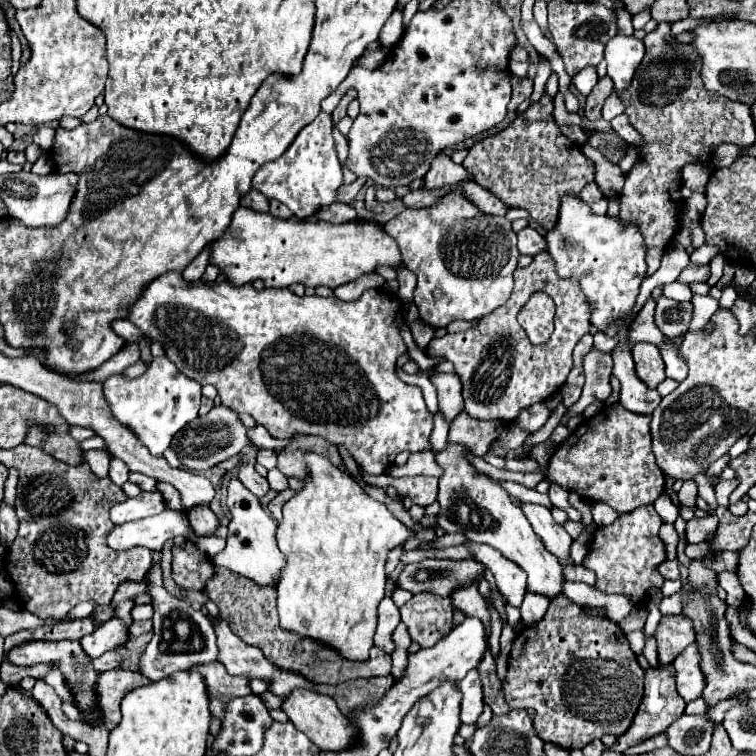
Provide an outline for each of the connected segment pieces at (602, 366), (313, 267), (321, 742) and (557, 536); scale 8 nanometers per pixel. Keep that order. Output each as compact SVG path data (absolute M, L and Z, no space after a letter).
M592 349L584 357L584 373L586 373L586 383L584 383L581 397L565 413L560 425L565 425L570 417L583 413L592 402L608 399L608 395L612 393L610 385L612 353Z
M238 207L232 223L226 227L226 233L210 243L210 265L216 265L226 281L238 287L262 279L266 287L276 289L290 287L294 283L302 283L306 287L326 285L334 289L364 273L376 271L378 265L396 269L402 265L402 255L396 241L382 229L382 225L372 221L330 225L318 219L278 219L270 213Z
M294 689L284 701L282 701L282 711L288 715L290 723L302 731L306 737L310 737L310 741L314 745L318 745L320 749L326 751L340 751L346 749L346 745L350 745L356 737L356 729L352 729L348 717L344 717L340 713L340 709L336 707L336 701L328 695L310 691L310 689Z
M524 503L522 505L522 511L526 515L526 519L530 521L530 525L534 527L536 535L542 539L544 547L554 555L558 557L558 561L562 565L574 565L574 561L570 559L570 543L572 543L572 537L564 531L562 525L558 525L550 511L542 505L528 505Z

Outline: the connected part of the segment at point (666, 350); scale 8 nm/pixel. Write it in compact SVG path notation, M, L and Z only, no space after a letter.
M664 343L664 345L660 347L660 353L662 353L662 359L664 359L664 363L666 363L666 377L670 377L670 379L674 379L674 381L678 381L678 383L684 381L688 369L686 369L686 363L676 355L674 347L670 347L668 343Z

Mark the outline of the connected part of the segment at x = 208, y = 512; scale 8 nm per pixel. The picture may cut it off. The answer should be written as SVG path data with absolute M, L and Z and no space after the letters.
M196 505L194 509L188 511L188 517L190 517L190 525L202 537L212 535L214 529L218 527L218 519L216 519L214 511L210 509L210 505Z

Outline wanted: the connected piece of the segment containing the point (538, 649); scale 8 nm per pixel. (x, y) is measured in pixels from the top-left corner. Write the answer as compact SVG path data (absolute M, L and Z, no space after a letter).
M560 595L550 603L538 623L516 633L508 657L508 673L504 677L504 695L512 709L530 707L536 711L534 729L540 739L568 751L584 749L602 735L612 733L618 737L630 729L630 721L644 695L644 669L638 665L626 635L614 621L588 615L568 597Z

